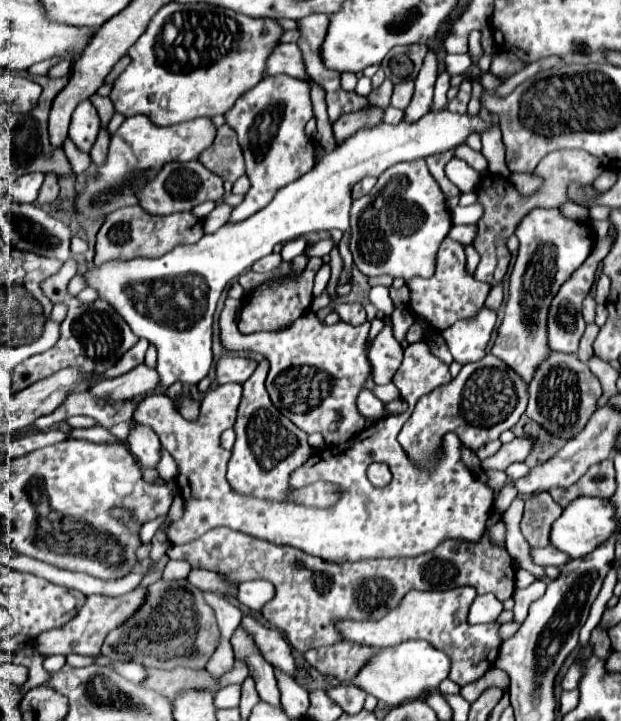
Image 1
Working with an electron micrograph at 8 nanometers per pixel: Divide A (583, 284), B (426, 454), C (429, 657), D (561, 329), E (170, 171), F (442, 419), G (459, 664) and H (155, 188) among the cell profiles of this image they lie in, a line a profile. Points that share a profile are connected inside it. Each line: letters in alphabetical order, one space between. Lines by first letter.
A D
B F
C
E H
G

